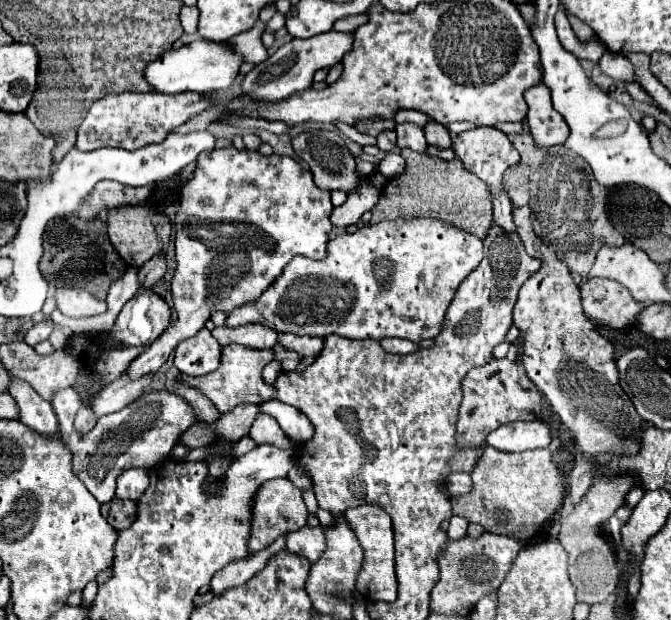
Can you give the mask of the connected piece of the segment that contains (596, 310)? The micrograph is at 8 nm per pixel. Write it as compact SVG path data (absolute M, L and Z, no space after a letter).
M586 278L580 284L584 298L584 314L596 322L612 328L624 328L642 312L644 304L634 300L622 284L606 278Z

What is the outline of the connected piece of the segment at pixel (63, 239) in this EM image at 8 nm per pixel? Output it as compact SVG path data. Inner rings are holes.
M74 216L54 218L48 222L44 230L44 256L40 260L40 272L52 286L80 286L88 288L88 284L100 280L112 280L112 276L122 276L126 264L116 254L114 246L108 240L106 224L98 218L82 220Z

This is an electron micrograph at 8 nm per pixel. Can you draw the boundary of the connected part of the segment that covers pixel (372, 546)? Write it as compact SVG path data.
M364 504L358 508L350 508L346 514L350 528L356 532L362 548L364 548L364 564L358 574L358 592L368 600L396 600L396 574L394 574L394 534L392 534L392 520L390 516L376 504Z

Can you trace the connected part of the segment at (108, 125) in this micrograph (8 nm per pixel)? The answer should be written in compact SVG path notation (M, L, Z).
M120 92L112 96L104 96L102 100L96 100L92 108L88 110L86 118L82 120L78 128L78 150L96 150L104 146L116 146L124 150L138 150L146 144L158 144L166 138L168 132L176 130L188 118L204 112L206 108L214 106L214 100L206 94L198 92L182 92L174 96L166 96L160 92Z

